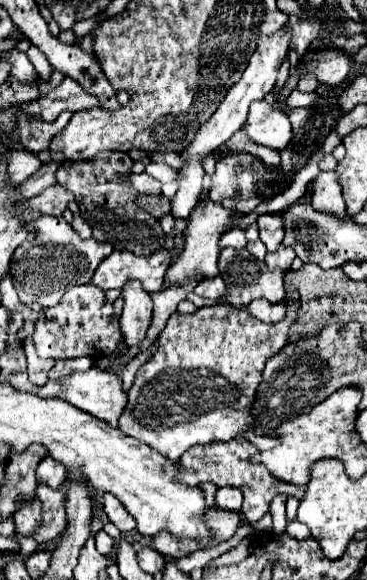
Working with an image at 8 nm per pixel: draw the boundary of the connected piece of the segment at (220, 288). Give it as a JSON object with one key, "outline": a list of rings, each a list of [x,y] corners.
{"outline":[[[218,275],[218,277],[212,277],[208,281],[198,283],[194,293],[208,299],[220,299],[220,297],[227,295],[227,286],[224,279]]]}

